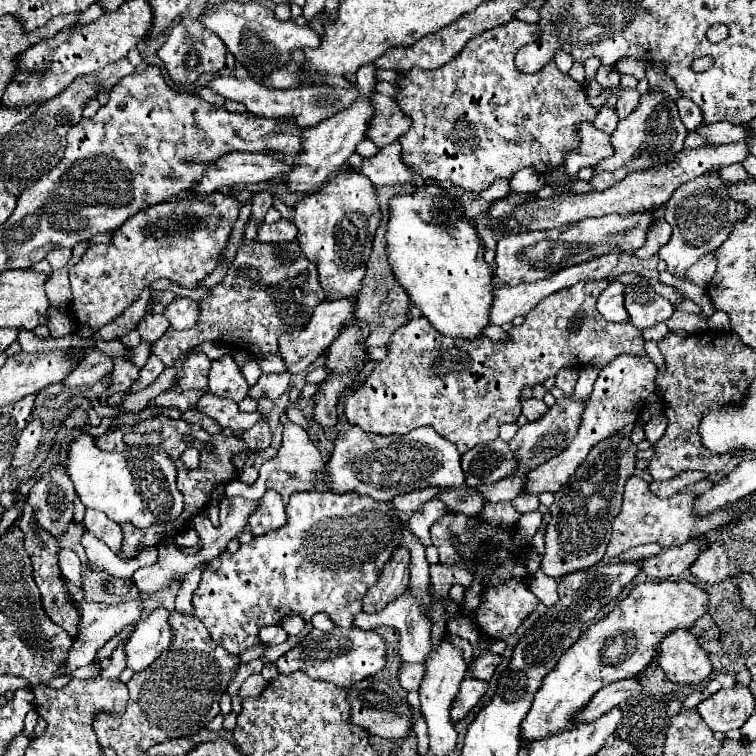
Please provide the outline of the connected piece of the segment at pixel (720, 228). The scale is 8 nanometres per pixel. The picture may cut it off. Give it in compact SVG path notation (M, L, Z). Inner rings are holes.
M714 170L714 174L702 174L702 178L680 186L664 206L664 212L666 222L672 226L672 238L666 246L662 246L658 256L668 264L668 270L672 274L684 276L700 256L714 252L722 242L726 242L730 228L734 228L734 222L738 222L738 218L744 218L750 210L744 202L734 202L726 194L726 182L720 178L720 172Z

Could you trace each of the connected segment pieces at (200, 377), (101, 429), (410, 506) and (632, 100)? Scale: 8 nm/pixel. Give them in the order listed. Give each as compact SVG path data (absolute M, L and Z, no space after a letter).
M190 352L178 372L178 386L174 390L176 392L188 388L208 390L208 370L210 370L208 356L204 352Z
M102 418L100 426L94 427L92 424L88 424L82 430L74 430L70 436L66 436L62 440L62 444L60 444L60 456L58 456L58 460L32 486L32 490L28 494L28 504L34 508L34 516L36 516L38 524L42 528L46 528L52 536L60 536L62 534L62 530L72 522L72 512L74 512L74 486L72 486L72 482L70 482L68 474L66 474L66 466L64 466L64 462L66 462L66 448L70 444L70 440L72 438L78 438L82 433L88 433L94 437L101 436L107 431L112 420L113 418Z
M438 486L436 488L426 488L426 490L412 490L410 494L398 494L398 498L394 498L392 504L394 504L396 510L400 510L400 516L404 520L408 520L412 512L420 510L424 502L428 502L430 498L434 498L440 492L442 492L442 488L438 488Z
M616 86L616 88L606 88L602 92L602 100L606 100L608 96L614 96L618 98L618 104L616 104L616 110L618 110L618 116L620 118L626 118L636 106L638 106L638 98L640 98L640 92L636 88L632 90L626 90L622 86Z

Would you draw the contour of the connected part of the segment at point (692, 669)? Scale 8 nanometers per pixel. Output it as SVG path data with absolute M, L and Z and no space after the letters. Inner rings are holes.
M676 630L658 646L656 662L662 666L668 680L676 684L702 684L712 674L706 652L698 646L696 634Z

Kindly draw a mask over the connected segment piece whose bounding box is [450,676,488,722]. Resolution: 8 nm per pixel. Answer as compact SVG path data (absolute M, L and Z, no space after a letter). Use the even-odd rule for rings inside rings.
M466 676L466 678L462 680L462 686L460 686L458 696L454 698L454 706L450 708L450 718L452 718L454 722L462 720L462 718L478 704L478 700L482 698L482 694L484 694L486 690L488 690L488 684L486 684L486 682Z

